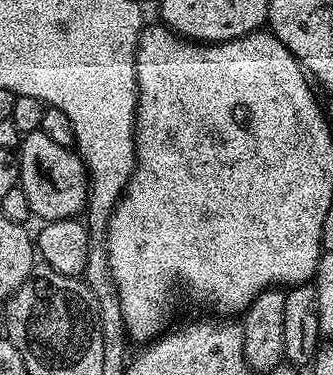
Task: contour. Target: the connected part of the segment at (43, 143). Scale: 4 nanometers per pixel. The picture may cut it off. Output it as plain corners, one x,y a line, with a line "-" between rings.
33,131
24,136
19,148
21,156
21,181
19,186
31,201
34,216
41,221
72,219
86,210
89,201
89,173
85,163
73,147
55,145
51,137

